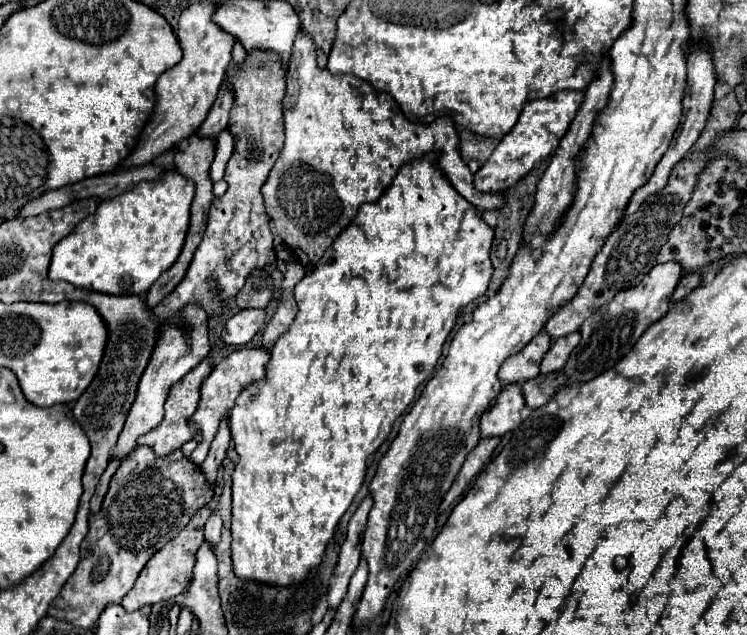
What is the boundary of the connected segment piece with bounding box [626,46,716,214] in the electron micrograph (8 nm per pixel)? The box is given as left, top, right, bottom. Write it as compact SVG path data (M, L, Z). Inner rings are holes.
M698 46L694 52L690 52L688 56L688 84L686 84L686 90L684 90L684 100L682 100L682 120L678 124L678 130L674 132L674 138L672 138L672 144L668 148L668 152L662 156L662 160L658 162L652 178L636 190L636 194L632 196L632 202L626 210L626 214L632 214L638 210L638 206L650 196L650 194L656 194L660 192L666 182L668 182L668 176L672 172L672 168L686 156L686 152L694 146L694 142L698 140L706 120L708 120L708 114L710 114L710 108L712 108L712 98L714 98L714 86L716 86L716 76L714 76L714 66L712 66L712 56L708 54L708 50L704 50L702 46Z

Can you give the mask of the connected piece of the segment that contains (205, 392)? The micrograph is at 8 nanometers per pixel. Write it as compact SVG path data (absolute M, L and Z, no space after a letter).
M258 346L258 348L240 348L240 350L234 350L232 354L228 354L222 362L218 362L212 368L210 376L200 386L200 404L198 404L198 410L192 416L192 422L198 424L198 430L202 434L202 442L198 444L198 448L190 456L192 462L196 462L196 464L204 462L204 458L208 454L208 448L210 448L210 442L212 442L216 430L218 430L220 420L230 414L236 396L244 390L246 384L264 378L264 370L266 370L268 360L270 360L270 352L264 346Z

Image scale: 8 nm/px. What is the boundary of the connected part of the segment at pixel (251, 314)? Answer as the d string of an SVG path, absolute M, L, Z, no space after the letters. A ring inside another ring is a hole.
M254 308L240 310L238 314L234 314L224 322L224 330L220 334L222 342L226 346L238 346L238 348L246 346L254 338L254 334L264 326L264 318L266 318L264 310Z

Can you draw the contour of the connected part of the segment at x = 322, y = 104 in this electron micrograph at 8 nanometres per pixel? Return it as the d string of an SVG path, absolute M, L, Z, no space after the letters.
M300 30L300 36L296 38L296 44L292 48L282 112L284 112L286 140L274 168L270 170L266 184L262 186L262 196L264 196L266 214L274 222L278 236L286 242L286 246L306 268L306 272L314 270L324 250L352 222L360 204L378 200L382 192L392 184L394 176L398 174L404 162L420 158L428 152L434 152L434 150L440 152L440 160L438 160L440 170L470 204L474 204L484 212L500 210L504 206L504 194L496 194L496 192L484 194L474 190L474 176L460 158L458 134L450 116L440 116L432 124L410 122L408 118L402 116L400 106L390 94L374 90L368 82L356 78L354 74L332 76L326 68L320 68L316 62L316 46L312 44L310 36L304 36L304 30Z

